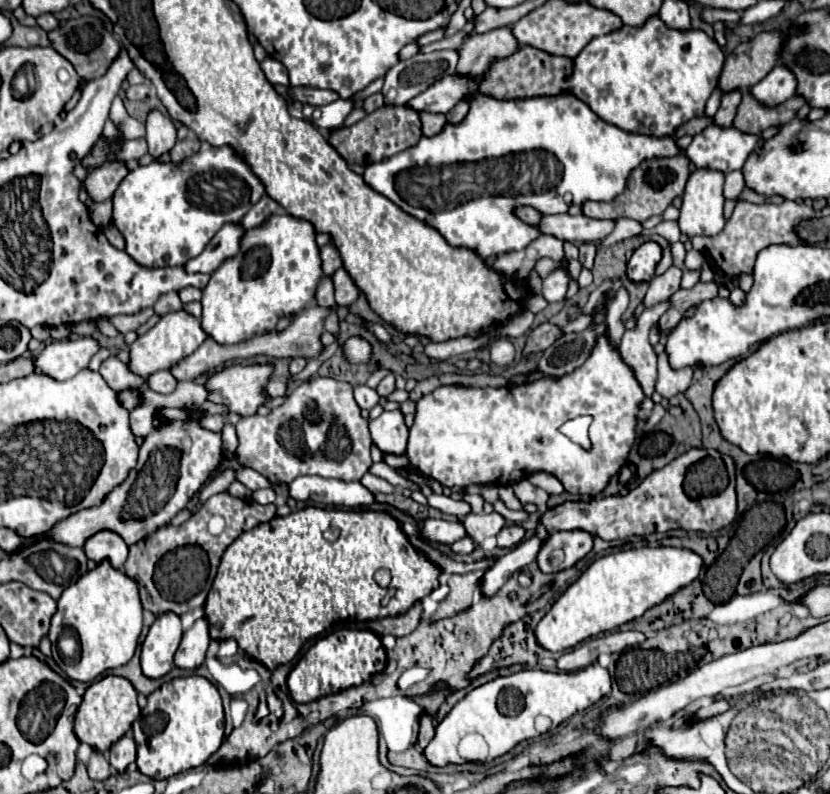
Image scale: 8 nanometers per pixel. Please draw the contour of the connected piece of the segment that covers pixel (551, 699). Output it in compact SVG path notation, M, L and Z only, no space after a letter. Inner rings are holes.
M592 663L586 669L574 673L550 673L536 669L518 671L508 677L496 677L494 681L472 689L462 701L452 707L452 711L436 727L432 741L424 749L424 757L434 767L444 767L448 763L464 763L464 759L458 755L458 741L466 733L480 733L490 747L488 761L492 761L508 753L520 741L538 737L538 731L534 727L536 717L550 717L552 727L558 727L562 721L566 721L578 711L588 709L608 693L610 675L598 663Z

